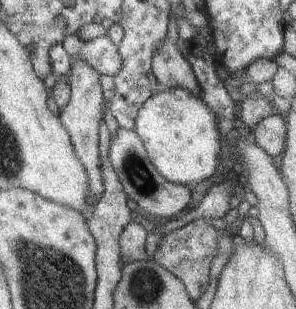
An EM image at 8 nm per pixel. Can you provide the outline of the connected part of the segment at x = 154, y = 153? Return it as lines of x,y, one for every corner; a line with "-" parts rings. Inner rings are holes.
180,88
166,89
145,101
139,109
134,133
137,133
141,139
151,164
167,182
192,188
202,181
207,181
210,177
218,177
214,176
219,171
218,154
220,151
215,117
201,99
191,96
187,91

